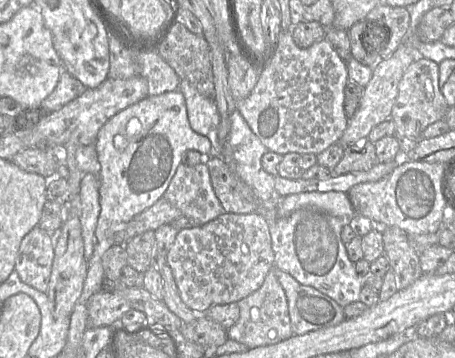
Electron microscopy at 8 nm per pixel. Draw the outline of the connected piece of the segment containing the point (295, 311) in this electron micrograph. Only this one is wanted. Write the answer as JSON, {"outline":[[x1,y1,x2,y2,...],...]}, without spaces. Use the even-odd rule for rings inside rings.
{"outline":[[275,265,272,270,287,298,293,334,336,326,346,319,343,307,328,295,312,286,302,285]]}

